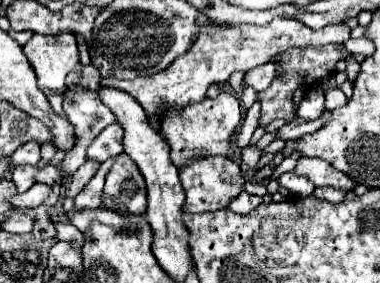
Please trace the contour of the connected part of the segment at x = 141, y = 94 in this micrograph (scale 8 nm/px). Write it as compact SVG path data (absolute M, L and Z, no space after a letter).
M274 18L270 24L256 28L256 26L228 26L228 24L204 24L200 28L200 34L196 36L196 42L190 46L188 52L184 52L180 58L176 58L166 70L156 72L152 76L140 76L134 80L120 80L120 82L108 82L100 80L100 86L106 88L118 88L126 94L130 94L140 106L144 108L148 122L154 126L154 130L160 132L160 116L166 114L170 108L178 110L184 108L188 102L204 100L206 90L210 84L222 84L230 78L234 70L248 72L260 64L266 64L278 50L284 48L306 48L306 46L324 46L324 44L344 44L350 38L350 28L342 24L332 24L320 30L312 30L304 26L298 20L292 18Z

